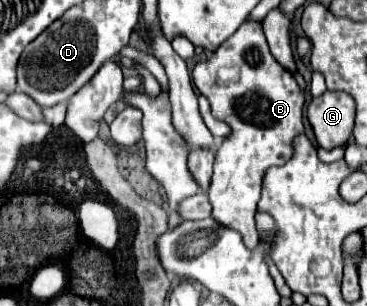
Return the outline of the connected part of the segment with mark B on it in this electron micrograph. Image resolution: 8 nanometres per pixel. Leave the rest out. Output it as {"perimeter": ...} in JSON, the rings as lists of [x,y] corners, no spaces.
{"perimeter":[[[242,23],[232,39],[226,39],[214,55],[192,71],[194,85],[208,97],[212,113],[232,127],[232,135],[216,151],[214,175],[208,189],[212,219],[242,235],[248,249],[256,247],[256,203],[262,175],[272,165],[284,165],[292,157],[292,139],[304,133],[304,93],[296,77],[270,53],[260,23]]]}

